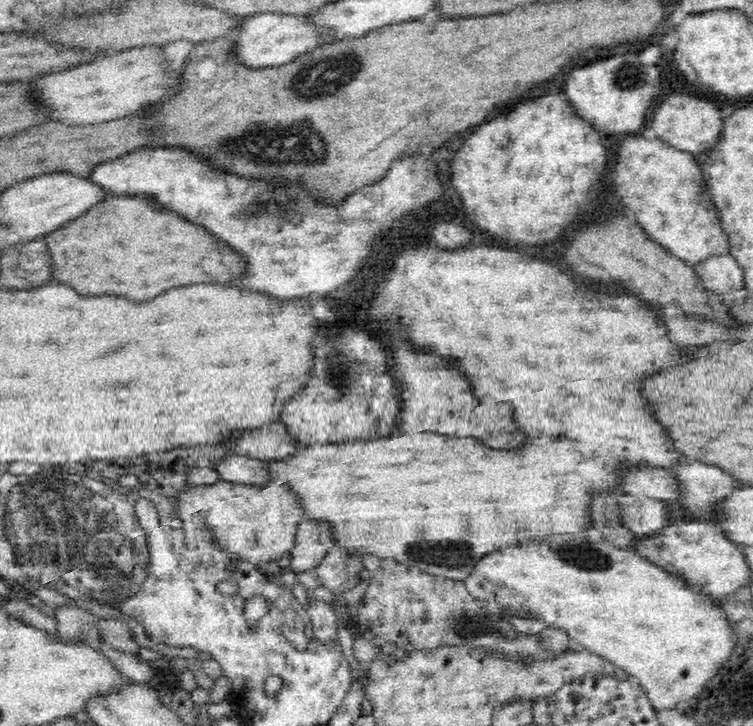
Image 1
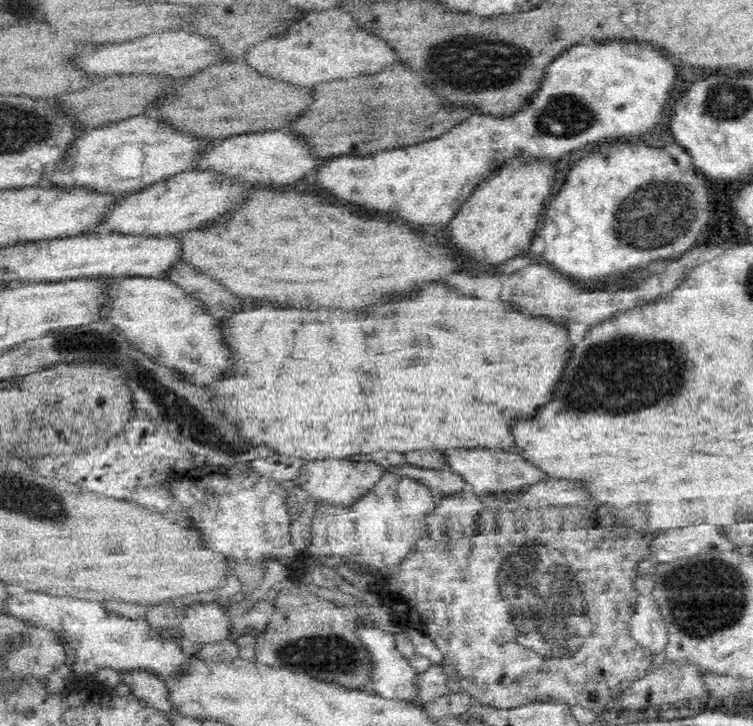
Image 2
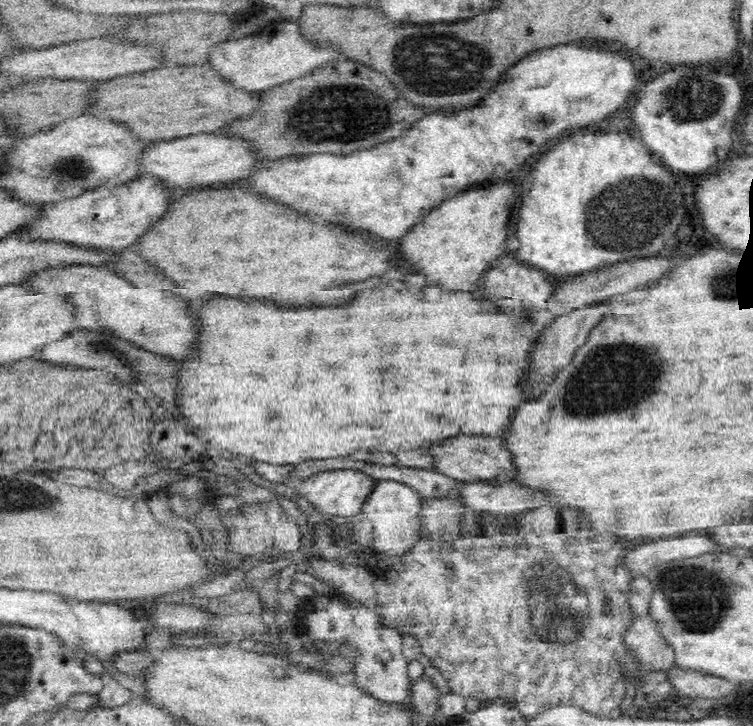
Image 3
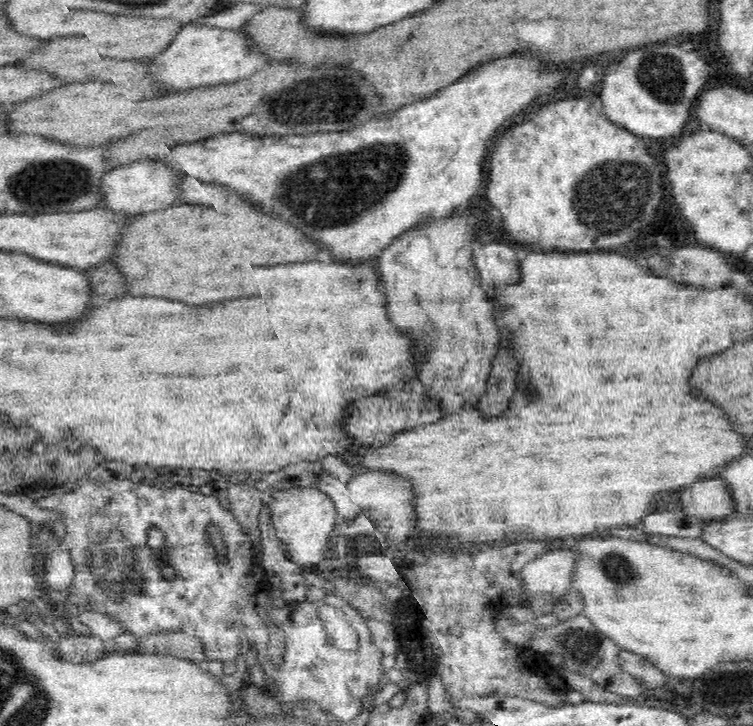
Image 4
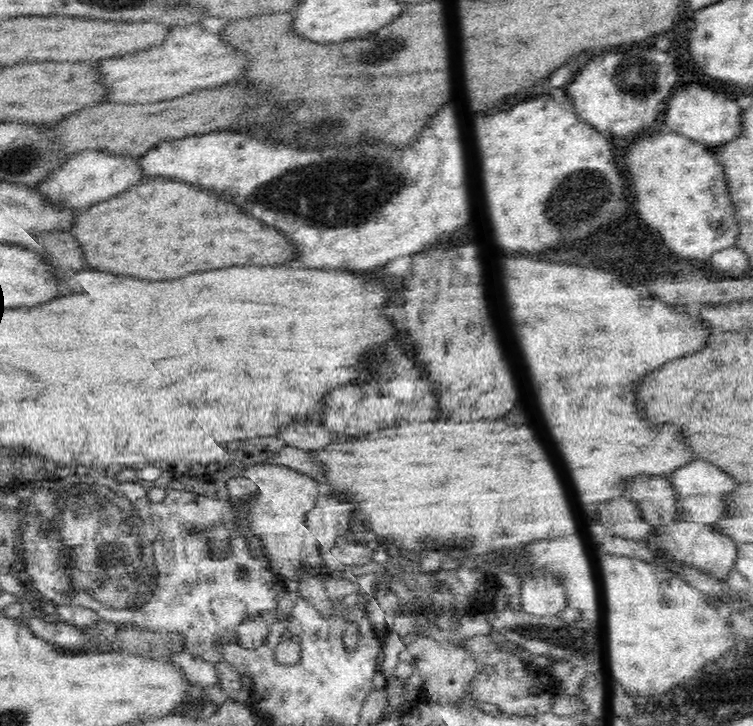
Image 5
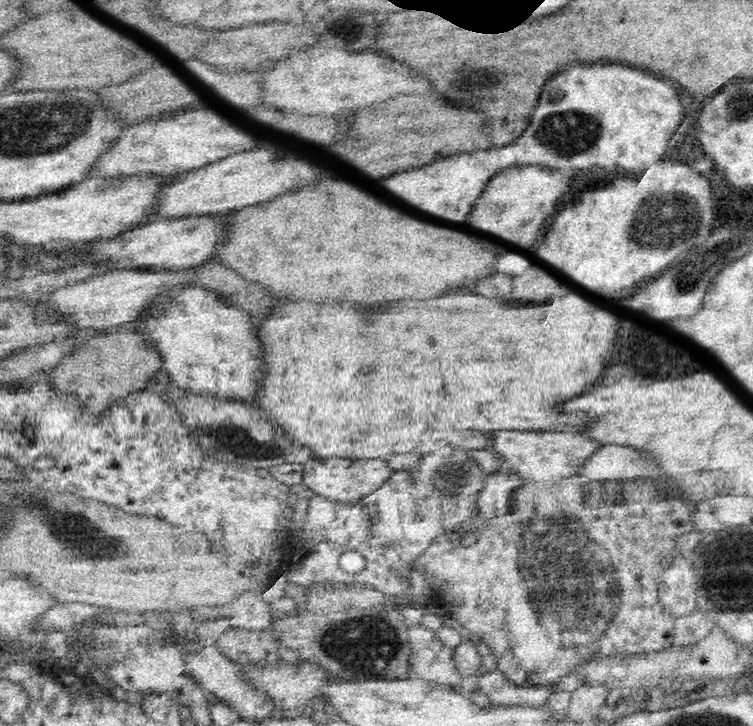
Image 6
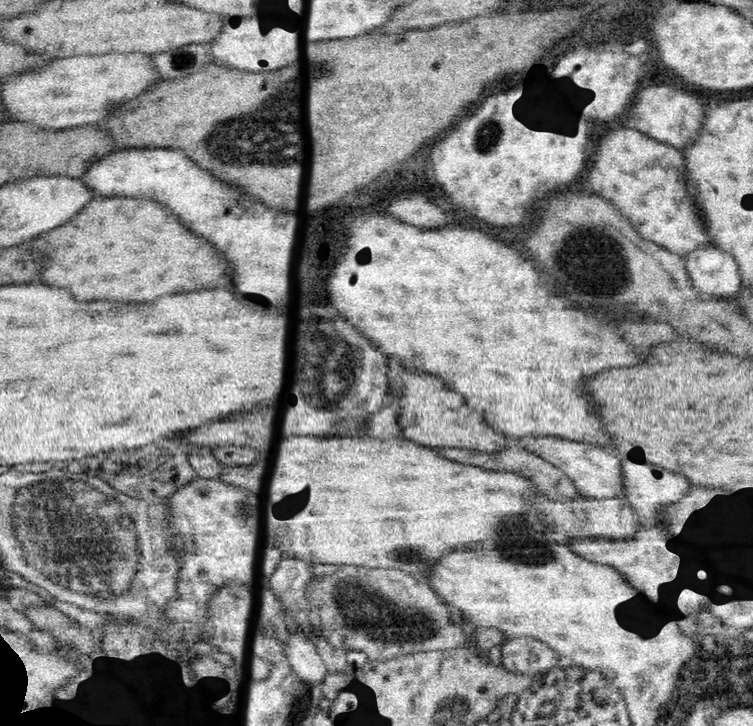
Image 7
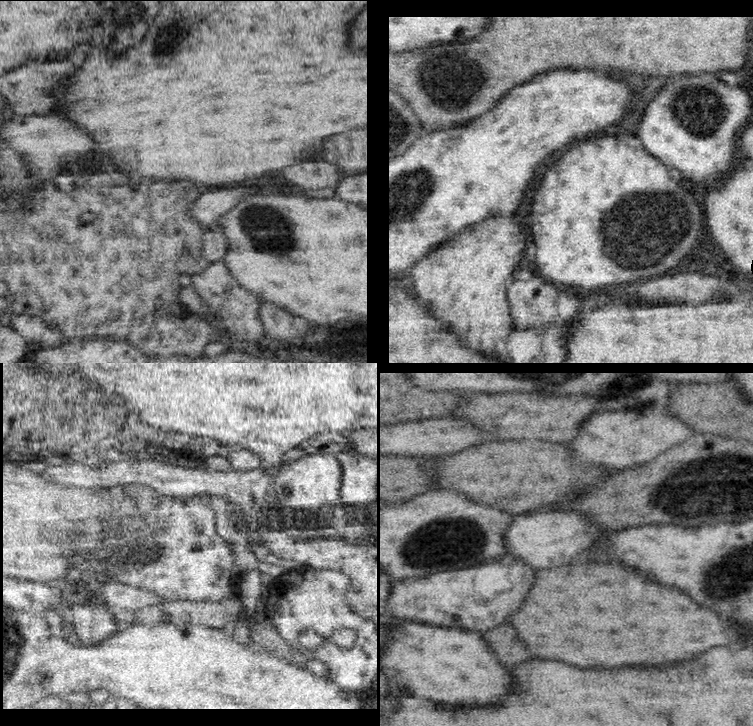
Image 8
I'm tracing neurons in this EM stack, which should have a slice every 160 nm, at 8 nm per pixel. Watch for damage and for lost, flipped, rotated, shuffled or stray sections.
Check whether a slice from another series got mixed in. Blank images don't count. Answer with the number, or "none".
none

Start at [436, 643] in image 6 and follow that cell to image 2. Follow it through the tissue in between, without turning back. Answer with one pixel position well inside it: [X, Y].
[394, 678]

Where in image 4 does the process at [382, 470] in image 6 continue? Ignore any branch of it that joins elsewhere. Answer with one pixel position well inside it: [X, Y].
[305, 517]

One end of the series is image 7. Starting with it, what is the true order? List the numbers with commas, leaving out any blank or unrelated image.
7, 1, 5, 4, 8, 3, 2, 6

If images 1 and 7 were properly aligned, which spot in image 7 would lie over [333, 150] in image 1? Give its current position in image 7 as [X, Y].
[326, 145]

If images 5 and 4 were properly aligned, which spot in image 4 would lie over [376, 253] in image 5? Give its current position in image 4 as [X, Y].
[353, 254]

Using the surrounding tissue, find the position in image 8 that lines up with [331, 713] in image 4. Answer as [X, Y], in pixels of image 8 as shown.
[325, 683]

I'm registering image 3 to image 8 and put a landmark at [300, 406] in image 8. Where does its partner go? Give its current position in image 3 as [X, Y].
[314, 423]

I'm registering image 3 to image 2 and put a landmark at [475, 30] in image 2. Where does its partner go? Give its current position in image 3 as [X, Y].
[459, 30]

